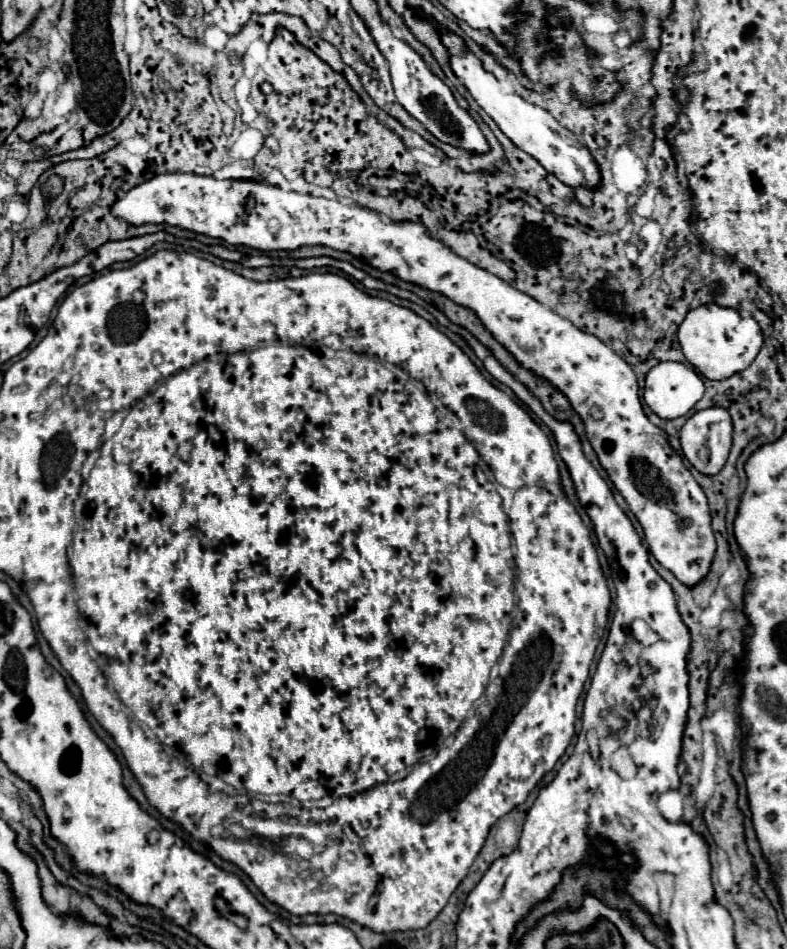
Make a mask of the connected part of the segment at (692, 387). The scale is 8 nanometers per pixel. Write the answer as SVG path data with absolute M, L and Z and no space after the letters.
M659 362L647 374L643 398L645 398L647 406L659 418L673 420L673 418L679 418L679 416L687 414L703 398L703 392L705 392L703 380L701 380L701 376L693 368L689 368L687 364L681 364L681 362Z

